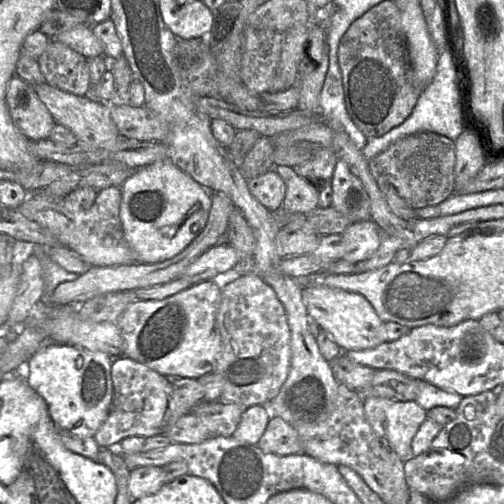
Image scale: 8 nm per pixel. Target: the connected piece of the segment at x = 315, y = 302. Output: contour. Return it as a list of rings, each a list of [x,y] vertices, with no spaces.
[[[323,285],[302,288],[302,299],[312,317],[334,339],[343,351],[374,348],[385,342],[384,322],[363,296]]]

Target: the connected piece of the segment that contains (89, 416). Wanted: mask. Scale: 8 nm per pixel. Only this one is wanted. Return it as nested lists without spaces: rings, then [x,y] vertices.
[[[52,344],[35,353],[21,376],[46,401],[50,416],[63,432],[80,438],[95,437],[107,419],[113,397],[111,366],[113,358],[67,344]]]

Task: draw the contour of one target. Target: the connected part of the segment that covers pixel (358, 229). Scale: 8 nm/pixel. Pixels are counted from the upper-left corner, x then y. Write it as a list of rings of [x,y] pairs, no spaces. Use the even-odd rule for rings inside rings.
[[[371,219],[352,223],[343,233],[344,261],[356,264],[370,258],[378,249],[383,230]]]

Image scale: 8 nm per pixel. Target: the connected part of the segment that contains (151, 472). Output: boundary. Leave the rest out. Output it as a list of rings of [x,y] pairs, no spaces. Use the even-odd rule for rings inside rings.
[[[138,467],[129,474],[128,491],[136,500],[157,493],[167,483],[164,467]]]

